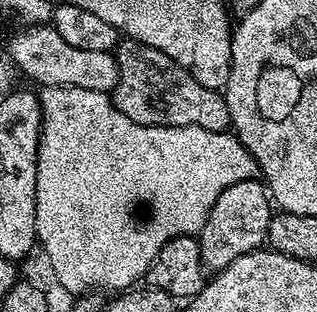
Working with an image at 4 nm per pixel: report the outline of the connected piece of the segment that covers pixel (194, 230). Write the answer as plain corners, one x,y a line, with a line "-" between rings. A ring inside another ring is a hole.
44,86
38,91
38,96
43,113
43,131
39,137
39,155
35,164
37,170
35,236
41,250
43,246
48,260
51,261
51,270
55,273
56,280
71,293
71,296
80,296
88,292
106,292
105,290
123,292
134,287
138,283
135,281
138,278
140,281
153,264
156,250
160,250
172,237
179,238
182,234
198,235
211,211
207,204
214,204
217,196
221,196
221,192
225,192
227,186
238,182
250,182
259,174
259,166
255,163
254,156
244,146
237,144
234,133
221,130
209,132
205,128
199,128
197,132
196,126
138,126
115,107
108,95
93,92
89,88

